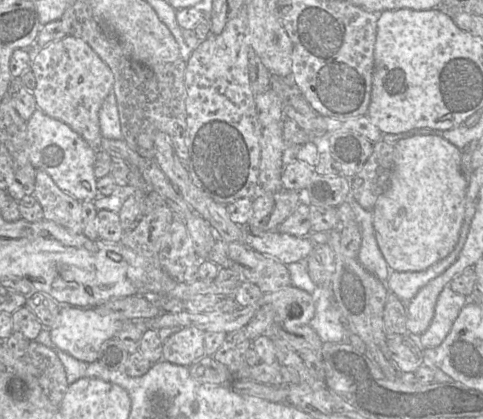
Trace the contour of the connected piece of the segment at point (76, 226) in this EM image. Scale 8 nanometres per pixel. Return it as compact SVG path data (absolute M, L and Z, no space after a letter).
M36 169L33 197L41 204L45 219L74 233L83 233L81 202L61 190L43 170Z

